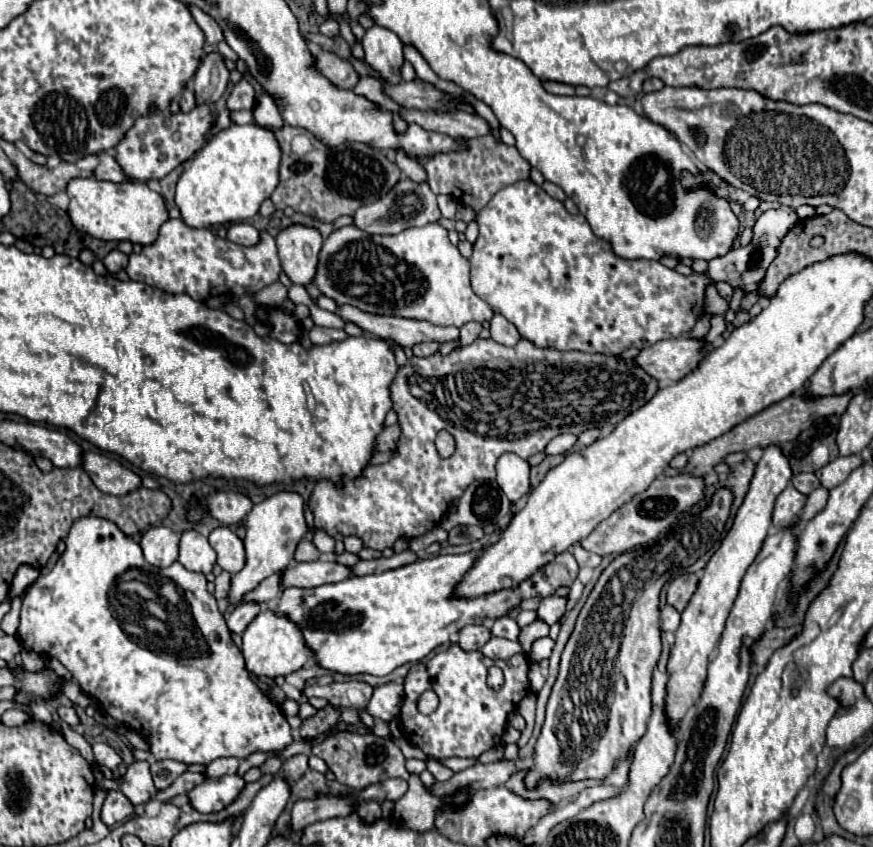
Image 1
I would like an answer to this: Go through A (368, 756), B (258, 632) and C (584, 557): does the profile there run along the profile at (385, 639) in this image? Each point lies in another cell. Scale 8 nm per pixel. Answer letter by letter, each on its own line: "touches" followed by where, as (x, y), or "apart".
A: apart
B: touches (298, 628)
C: touches (575, 559)

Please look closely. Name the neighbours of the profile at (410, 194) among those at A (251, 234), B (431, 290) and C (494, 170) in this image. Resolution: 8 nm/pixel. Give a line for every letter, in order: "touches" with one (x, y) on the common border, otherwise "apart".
A: apart
B: touches (391, 234)
C: touches (431, 188)

